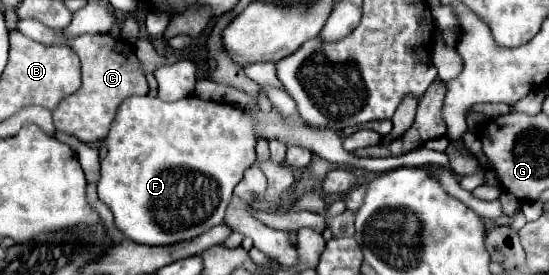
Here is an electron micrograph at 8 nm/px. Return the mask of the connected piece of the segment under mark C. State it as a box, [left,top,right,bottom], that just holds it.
[16,18,148,144]

